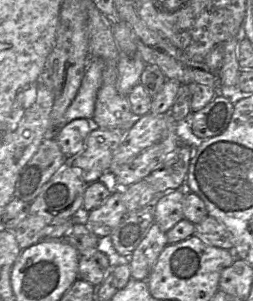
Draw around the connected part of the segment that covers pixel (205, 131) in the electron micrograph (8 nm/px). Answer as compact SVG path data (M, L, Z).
M219 92L203 108L191 111L191 130L200 140L221 134L228 126L234 104Z

